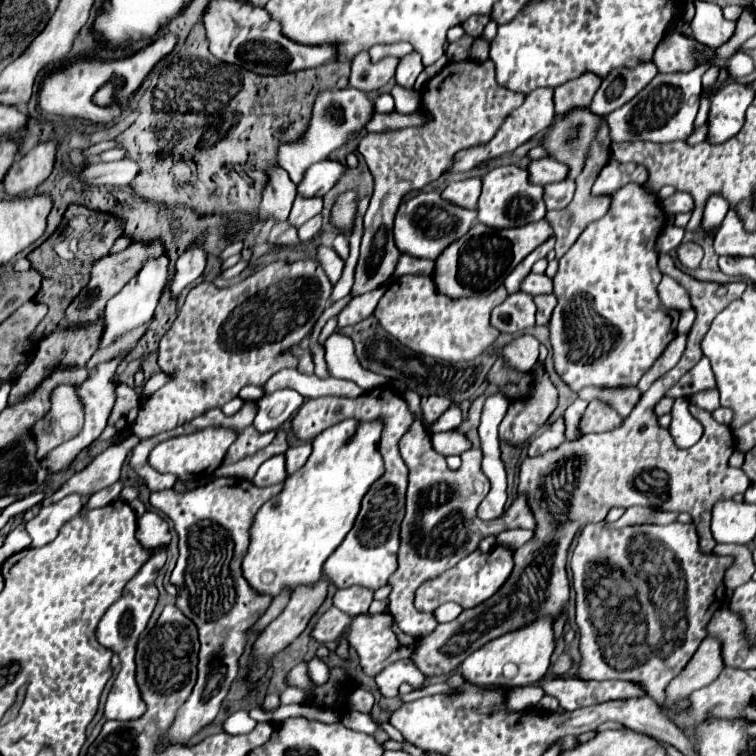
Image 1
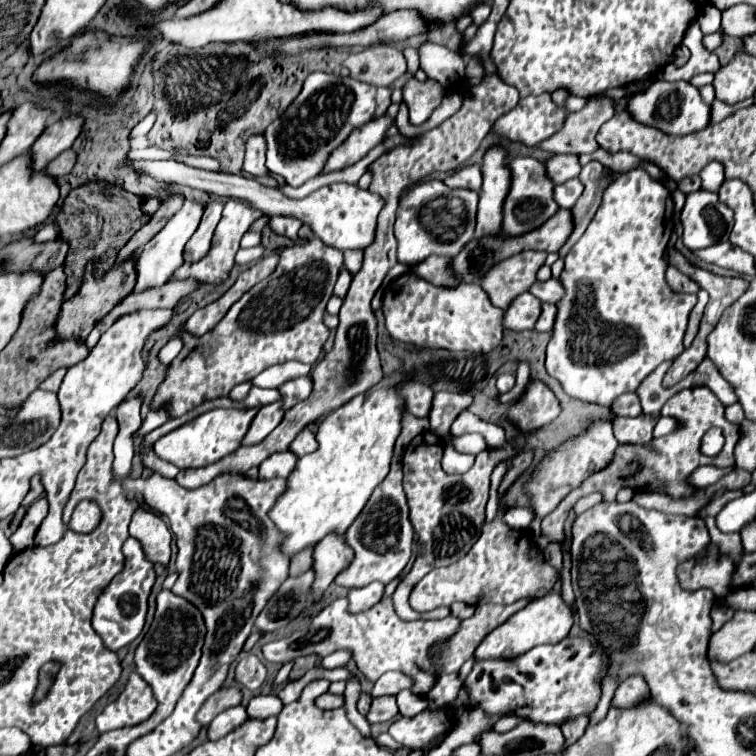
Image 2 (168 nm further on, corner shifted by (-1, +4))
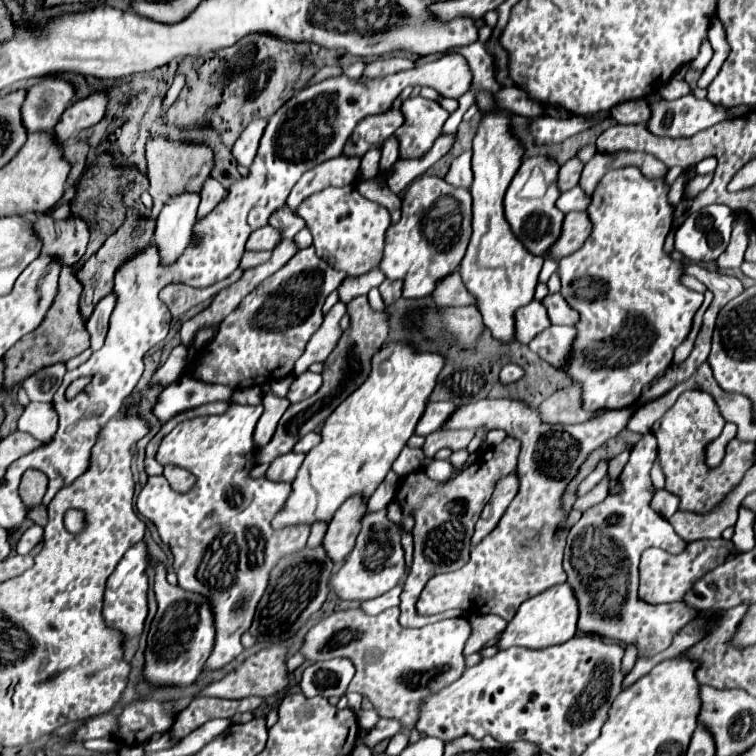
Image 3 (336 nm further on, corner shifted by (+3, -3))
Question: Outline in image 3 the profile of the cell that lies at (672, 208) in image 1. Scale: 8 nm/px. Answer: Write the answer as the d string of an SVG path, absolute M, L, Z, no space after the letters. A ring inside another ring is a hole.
M709 205L699 209L697 213L691 213L675 233L675 249L681 251L691 261L705 261L705 263L715 261L729 245L733 219L735 213L731 217L731 209L727 205Z

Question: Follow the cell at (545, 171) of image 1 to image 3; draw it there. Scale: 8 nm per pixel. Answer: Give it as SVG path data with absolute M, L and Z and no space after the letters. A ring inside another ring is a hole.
M573 157L565 165L561 165L561 171L559 171L559 189L561 191L569 191L569 189L577 187L581 171L583 171L583 161L577 159L577 157Z

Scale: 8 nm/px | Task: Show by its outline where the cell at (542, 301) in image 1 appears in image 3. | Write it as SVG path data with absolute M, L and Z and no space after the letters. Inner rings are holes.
M551 325L547 331L541 331L531 343L529 349L537 353L543 361L553 365L557 371L565 371L571 365L575 329Z

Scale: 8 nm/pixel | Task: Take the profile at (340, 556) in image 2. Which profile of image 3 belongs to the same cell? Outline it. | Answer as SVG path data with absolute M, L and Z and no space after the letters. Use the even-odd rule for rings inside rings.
M355 495L355 499L347 499L347 503L343 503L343 507L339 507L335 513L335 519L331 519L323 539L323 547L333 561L341 561L351 553L355 537L359 535L359 523L365 513L367 505L359 503L359 495Z

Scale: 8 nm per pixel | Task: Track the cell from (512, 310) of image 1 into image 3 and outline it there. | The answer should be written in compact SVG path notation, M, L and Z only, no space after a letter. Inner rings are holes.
M531 301L527 307L521 307L515 315L515 331L517 331L517 341L519 343L529 343L539 331L545 331L551 321L547 317L545 307L539 301Z

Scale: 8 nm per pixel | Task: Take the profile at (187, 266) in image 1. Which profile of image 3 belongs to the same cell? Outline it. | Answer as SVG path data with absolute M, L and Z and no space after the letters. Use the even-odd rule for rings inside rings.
M209 177L201 189L201 203L199 203L199 217L207 215L215 203L219 203L227 195L227 189L213 177Z

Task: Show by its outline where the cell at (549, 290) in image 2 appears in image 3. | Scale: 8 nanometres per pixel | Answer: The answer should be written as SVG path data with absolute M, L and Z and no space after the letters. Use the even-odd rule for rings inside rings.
M561 293L547 295L541 303L545 305L553 325L569 325L569 327L573 327L579 321L579 313L567 305L567 301L561 297Z

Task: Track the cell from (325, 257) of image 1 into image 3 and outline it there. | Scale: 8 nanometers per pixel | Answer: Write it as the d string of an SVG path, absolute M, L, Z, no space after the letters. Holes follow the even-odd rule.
M339 301L323 319L321 327L315 331L315 335L309 339L307 347L305 347L305 353L301 355L301 359L295 363L295 369L293 369L293 375L301 375L303 371L309 369L311 363L315 361L325 361L329 357L329 353L335 349L337 341L341 339L343 335L343 329L339 327L339 321L345 313L345 307L343 303Z

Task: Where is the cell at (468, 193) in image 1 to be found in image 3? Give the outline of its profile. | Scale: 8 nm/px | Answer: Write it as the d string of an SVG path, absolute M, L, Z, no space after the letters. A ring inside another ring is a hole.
M463 151L457 159L451 161L451 167L449 167L449 173L445 175L445 181L455 187L471 187L471 183L473 183L471 151Z

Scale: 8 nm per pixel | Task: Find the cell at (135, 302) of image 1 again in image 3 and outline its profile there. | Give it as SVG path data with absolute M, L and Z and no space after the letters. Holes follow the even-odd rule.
M179 193L163 205L153 235L163 263L177 261L179 255L185 251L191 239L191 227L197 219L197 205L197 193Z

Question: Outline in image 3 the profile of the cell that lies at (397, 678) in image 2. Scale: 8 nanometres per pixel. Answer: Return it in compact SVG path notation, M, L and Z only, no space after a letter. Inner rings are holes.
M371 709L371 711L357 711L357 721L359 721L361 729L369 731L379 721L379 715L377 715L375 709Z

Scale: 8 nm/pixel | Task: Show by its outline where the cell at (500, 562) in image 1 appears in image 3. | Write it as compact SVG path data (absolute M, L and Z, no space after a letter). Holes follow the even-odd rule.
M481 399L457 407L451 419L445 421L445 429L502 429L521 441L521 465L517 465L519 491L491 535L471 551L471 559L465 567L429 579L417 601L417 611L421 615L435 615L461 607L475 615L495 613L505 621L511 621L523 601L563 583L567 575L561 561L569 531L563 527L567 519L567 511L563 509L565 489L583 461L607 439L619 435L627 427L635 409L637 407L633 405L619 411L605 411L601 417L587 423L563 425L543 423L535 407L515 399Z

